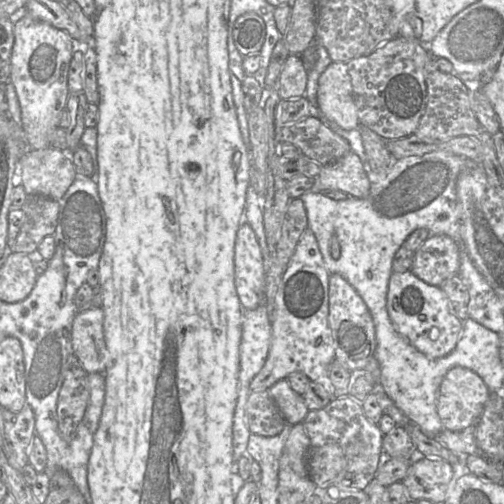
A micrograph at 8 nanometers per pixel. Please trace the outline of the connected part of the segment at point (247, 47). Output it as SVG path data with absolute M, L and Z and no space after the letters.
M254 12L240 15L232 29L236 47L244 57L259 54L266 36L266 25L259 15Z

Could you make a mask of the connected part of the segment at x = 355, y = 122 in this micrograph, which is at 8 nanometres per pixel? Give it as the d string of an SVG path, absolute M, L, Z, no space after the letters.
M332 61L320 75L315 105L318 114L344 130L360 126L351 77L345 62Z

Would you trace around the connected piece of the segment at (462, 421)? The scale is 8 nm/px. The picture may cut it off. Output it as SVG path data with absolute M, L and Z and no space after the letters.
M460 366L450 369L437 397L437 412L444 429L461 431L476 425L489 396L489 388L477 373Z

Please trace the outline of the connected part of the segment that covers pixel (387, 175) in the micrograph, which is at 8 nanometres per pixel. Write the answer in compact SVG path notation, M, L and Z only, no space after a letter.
M434 151L421 156L408 156L394 160L384 174L369 174L371 181L370 194L366 198L349 197L334 200L320 192L307 192L300 198L304 201L310 228L319 245L327 270L344 277L359 293L372 311L386 311L385 298L388 297L388 286L392 264L398 249L405 243L410 234L419 228L425 228L431 235L446 235L460 246L459 202L457 200L456 182L467 166L480 165L448 151Z

